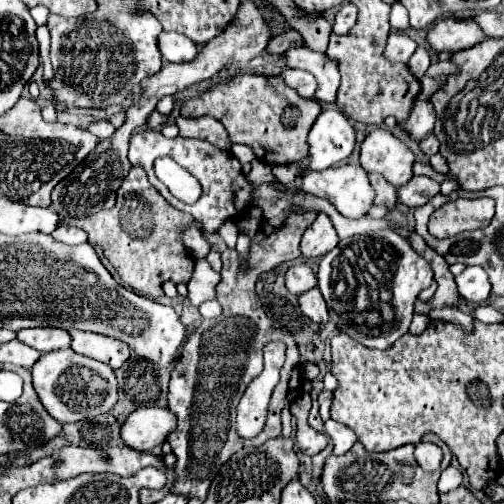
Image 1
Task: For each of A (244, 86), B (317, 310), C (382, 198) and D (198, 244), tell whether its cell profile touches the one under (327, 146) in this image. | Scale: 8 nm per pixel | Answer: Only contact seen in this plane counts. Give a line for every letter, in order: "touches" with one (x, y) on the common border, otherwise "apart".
A: touches (309, 131)
B: apart
C: apart
D: apart

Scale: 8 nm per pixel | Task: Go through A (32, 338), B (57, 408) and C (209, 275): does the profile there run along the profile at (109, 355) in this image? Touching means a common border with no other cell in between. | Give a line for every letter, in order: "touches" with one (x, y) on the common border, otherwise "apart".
A: touches (70, 338)
B: touches (92, 358)
C: apart

